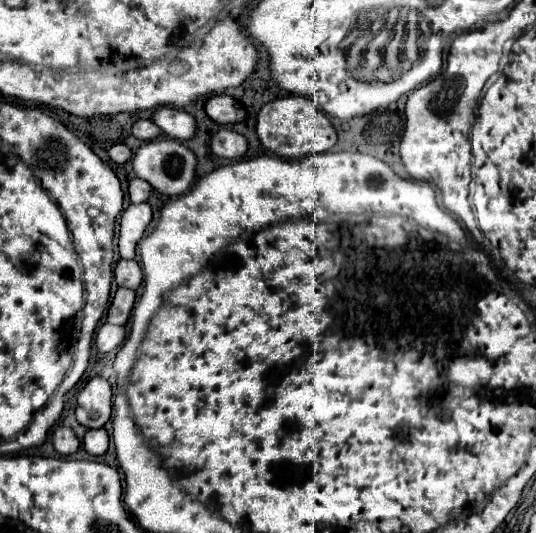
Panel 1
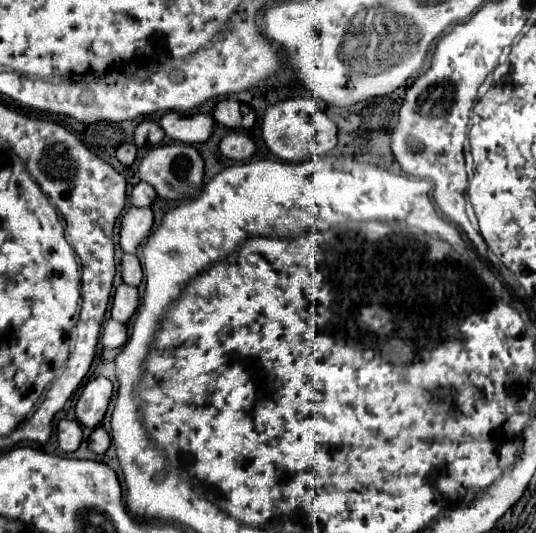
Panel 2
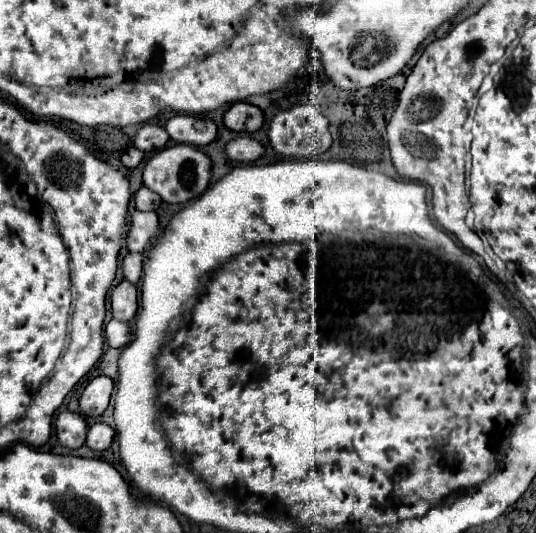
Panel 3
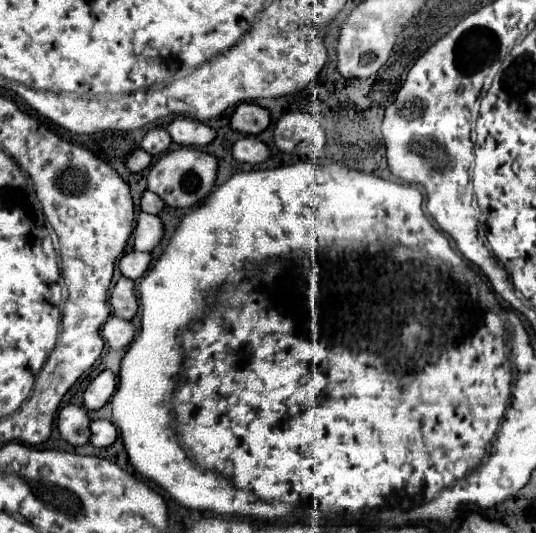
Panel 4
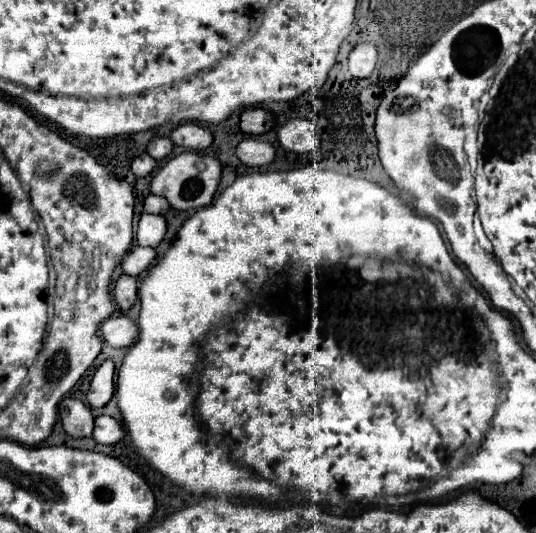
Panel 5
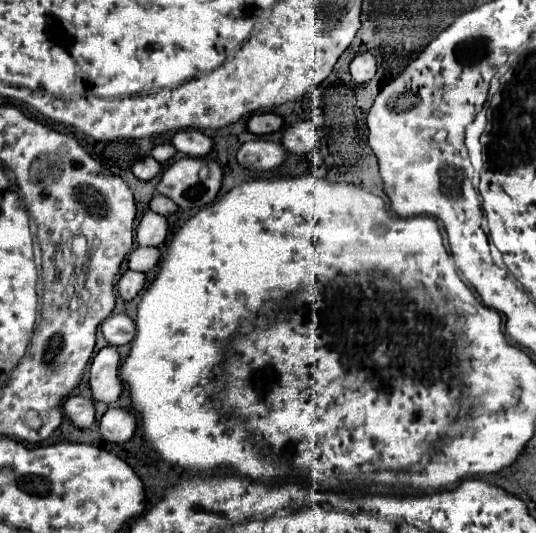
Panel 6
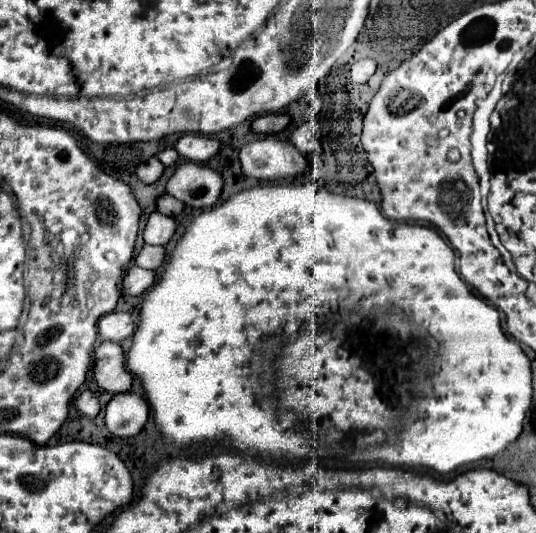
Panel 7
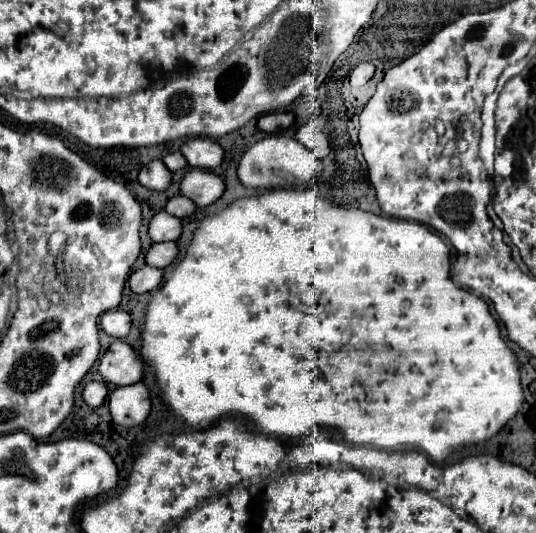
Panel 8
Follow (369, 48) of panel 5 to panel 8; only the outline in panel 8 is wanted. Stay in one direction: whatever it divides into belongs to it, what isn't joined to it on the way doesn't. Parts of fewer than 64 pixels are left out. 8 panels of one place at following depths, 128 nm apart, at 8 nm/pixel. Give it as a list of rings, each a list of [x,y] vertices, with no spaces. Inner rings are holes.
[[[362,62],[362,64],[358,64],[354,70],[352,70],[352,74],[350,74],[350,84],[352,86],[364,86],[372,76],[374,76],[374,64],[372,62]]]

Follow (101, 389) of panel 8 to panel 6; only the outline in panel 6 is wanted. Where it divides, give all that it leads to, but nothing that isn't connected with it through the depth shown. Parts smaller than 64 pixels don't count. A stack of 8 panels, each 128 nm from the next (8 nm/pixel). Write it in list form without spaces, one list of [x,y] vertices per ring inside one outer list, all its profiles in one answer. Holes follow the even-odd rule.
[[[70,396],[64,404],[62,404],[62,410],[64,414],[70,418],[70,422],[76,426],[76,428],[90,428],[96,420],[96,414],[94,414],[94,404],[92,400],[88,398],[82,398],[82,396]]]

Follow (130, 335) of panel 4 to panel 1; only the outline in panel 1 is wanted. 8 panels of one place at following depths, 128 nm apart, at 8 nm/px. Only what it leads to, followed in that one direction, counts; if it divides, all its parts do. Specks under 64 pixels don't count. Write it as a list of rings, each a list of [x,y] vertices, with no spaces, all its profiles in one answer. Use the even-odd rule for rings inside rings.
[[[106,322],[104,326],[98,328],[94,344],[96,344],[98,352],[106,354],[106,352],[118,348],[124,342],[124,338],[126,338],[126,328],[124,326],[114,326],[114,324]]]

